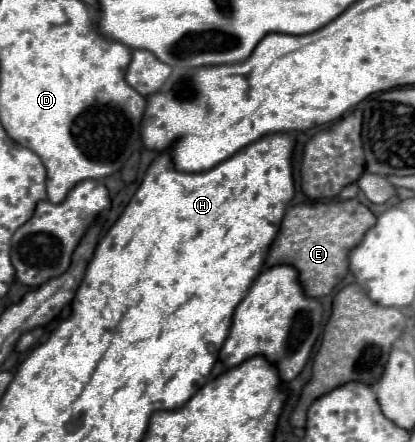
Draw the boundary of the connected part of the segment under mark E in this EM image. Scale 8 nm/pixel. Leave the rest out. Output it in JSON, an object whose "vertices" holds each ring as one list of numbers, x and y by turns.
{"vertices":[[351,198,351,200,345,200,345,202,297,204,297,206,287,208,283,218,285,218,285,224,281,220,279,234,269,248,265,268,279,266,279,264,293,266,299,274,299,282,301,282,301,288,303,288,305,296,321,298,321,296,327,296,345,278,345,274,349,270,349,246,357,246,357,242,361,242,361,234,365,234,365,230,369,230,369,226,373,226,375,216,371,214,371,210,367,206,357,202,357,198]]}

